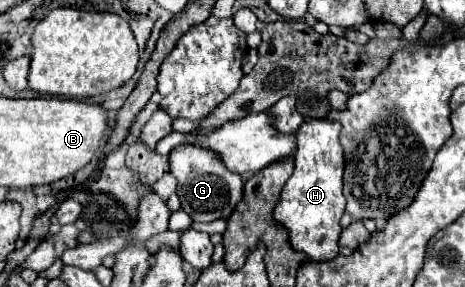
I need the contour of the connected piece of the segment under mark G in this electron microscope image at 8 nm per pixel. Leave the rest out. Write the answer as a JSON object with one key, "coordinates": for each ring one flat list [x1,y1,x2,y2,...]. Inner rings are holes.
{"coordinates":[[180,144,170,152,170,172,178,182,178,198,182,210,190,214,194,222,212,222,222,216,230,216,234,206,242,200,244,182,238,172,232,172,224,166,218,156,208,148,194,148,192,144],[188,156,192,156,188,160]]}

